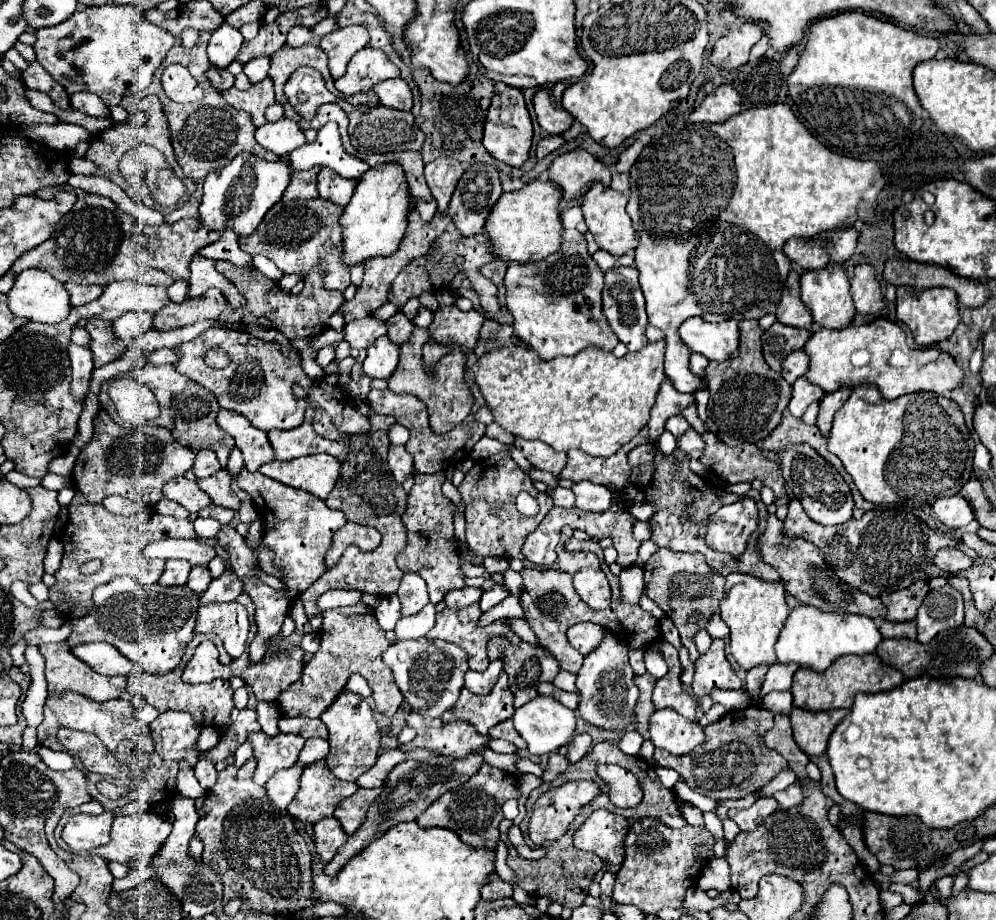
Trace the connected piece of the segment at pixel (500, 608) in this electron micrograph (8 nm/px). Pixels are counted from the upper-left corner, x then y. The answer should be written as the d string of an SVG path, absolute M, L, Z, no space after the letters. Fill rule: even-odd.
M508 594L508 598L504 598L500 604L496 604L494 608L490 608L488 612L484 612L480 616L478 627L488 626L488 624L492 624L492 622L496 622L500 618L510 618L510 616L522 618L522 614L524 612L522 612L522 606L520 606L518 598L514 594Z

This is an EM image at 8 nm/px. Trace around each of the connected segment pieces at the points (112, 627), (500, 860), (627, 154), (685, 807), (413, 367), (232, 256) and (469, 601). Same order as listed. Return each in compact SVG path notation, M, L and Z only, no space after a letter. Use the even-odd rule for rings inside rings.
M126 576L112 580L94 592L94 608L88 616L72 620L74 632L66 644L78 642L108 642L118 648L120 654L130 658L148 674L172 672L190 640L194 638L194 628L198 620L200 594L192 592L188 586L140 586L138 590L126 590Z
M500 842L500 844L496 846L496 874L498 874L504 882L508 882L508 884L512 884L512 886L518 886L518 884L516 884L516 874L514 874L514 870L506 864L506 844L504 844L504 842Z
M636 140L630 148L626 148L626 150L618 156L618 162L616 162L616 166L614 166L616 172L630 172L632 164L634 164L634 160L640 156L642 148L644 148L644 144L642 144L640 140Z
M680 802L680 810L690 826L696 826L696 828L702 826L702 810L698 806L694 806L690 802Z
M414 328L410 340L404 346L400 346L400 364L398 364L396 372L390 376L388 386L396 394L412 394L418 400L422 400L430 414L430 428L436 434L444 434L444 432L452 430L458 422L464 421L470 414L470 410L474 406L474 396L465 381L466 356L460 350L446 354L440 360L440 364L436 364L436 366L441 366L441 373L436 374L434 380L428 380L428 376L424 372L424 364L420 364L422 344L428 340L430 340L430 334L424 328Z
M230 226L222 232L220 240L216 240L216 242L212 242L210 246L198 250L198 254L206 256L206 258L214 258L214 260L230 260L230 262L236 264L236 266L252 264L252 256L246 254L246 252L242 252L242 250L238 248L236 232L234 232Z
M462 588L462 590L452 590L446 594L444 602L448 608L468 608L476 602L480 602L480 596L482 596L482 590L480 588Z

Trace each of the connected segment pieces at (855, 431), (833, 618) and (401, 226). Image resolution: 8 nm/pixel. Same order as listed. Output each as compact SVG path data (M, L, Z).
M860 384L852 388L850 398L834 416L828 450L842 460L868 502L900 504L912 500L934 504L940 496L958 494L968 482L974 440L968 430L964 432L964 416L950 398L918 392L884 400L876 386Z
M798 606L790 612L786 624L780 630L780 636L776 642L776 662L798 664L800 668L824 672L836 658L844 654L876 652L882 640L884 636L876 628L874 620L868 616L840 616L840 614L820 612L814 606Z
M388 162L364 172L364 176L356 184L352 200L348 202L340 218L344 262L356 264L372 256L390 256L392 252L396 252L400 240L406 234L410 202L412 202L412 194L408 192L406 174L400 164Z

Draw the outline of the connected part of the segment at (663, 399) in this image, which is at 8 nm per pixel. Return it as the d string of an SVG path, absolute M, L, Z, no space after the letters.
M665 380L660 386L660 392L656 396L656 404L652 408L652 418L648 422L650 438L656 442L658 436L664 431L664 424L668 418L680 414L684 408L694 404L694 394L684 394L674 390L672 382Z

